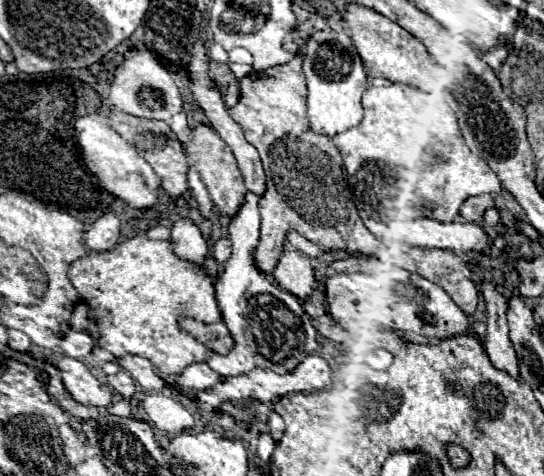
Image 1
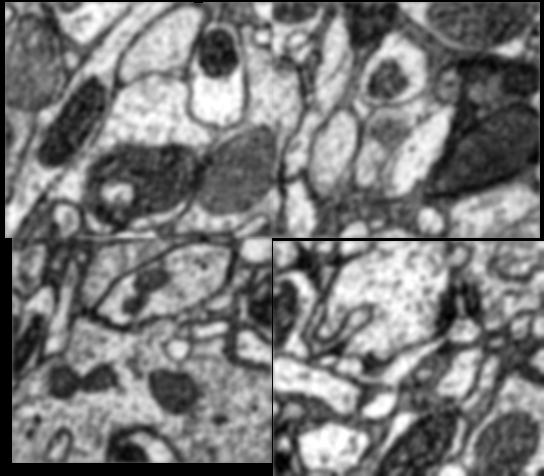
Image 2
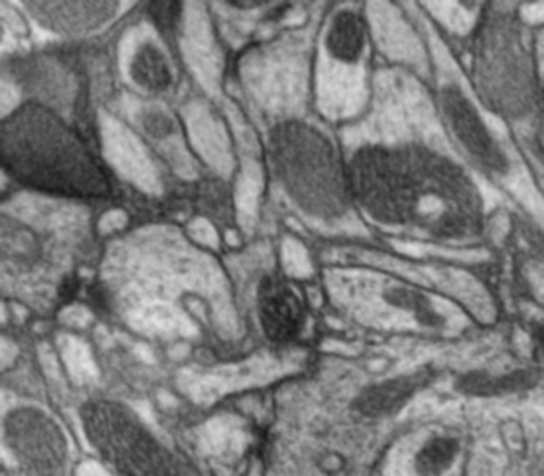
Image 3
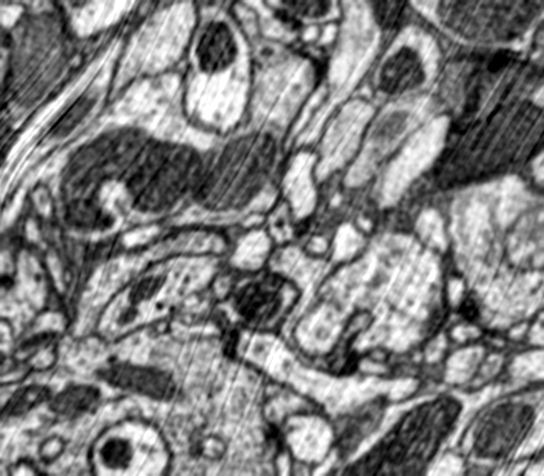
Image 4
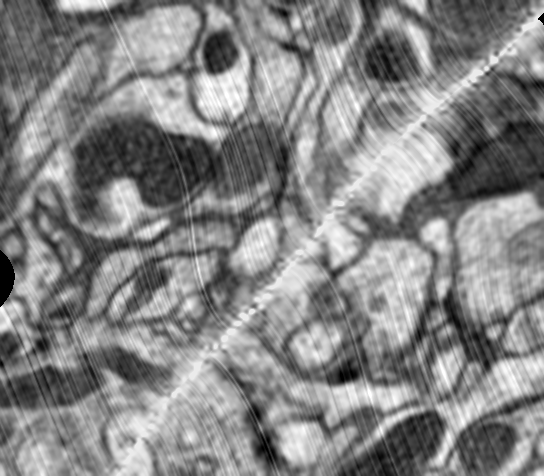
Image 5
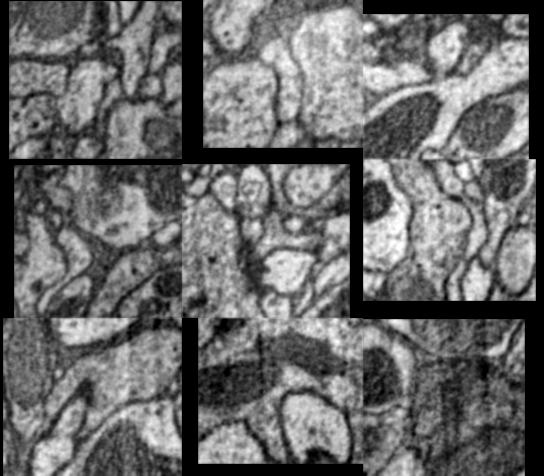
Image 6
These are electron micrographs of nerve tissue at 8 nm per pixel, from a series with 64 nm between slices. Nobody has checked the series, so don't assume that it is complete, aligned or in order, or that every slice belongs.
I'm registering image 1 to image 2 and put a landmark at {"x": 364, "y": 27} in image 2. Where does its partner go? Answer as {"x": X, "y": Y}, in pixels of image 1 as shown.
{"x": 171, "y": 43}

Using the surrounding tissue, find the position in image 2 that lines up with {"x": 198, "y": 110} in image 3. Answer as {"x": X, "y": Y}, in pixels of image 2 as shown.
{"x": 341, "y": 117}

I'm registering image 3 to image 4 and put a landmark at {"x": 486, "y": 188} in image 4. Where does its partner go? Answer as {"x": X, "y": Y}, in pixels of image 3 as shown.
{"x": 52, "y": 199}

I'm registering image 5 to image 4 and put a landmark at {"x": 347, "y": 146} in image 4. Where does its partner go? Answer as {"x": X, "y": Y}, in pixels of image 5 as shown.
{"x": 346, "y": 134}

